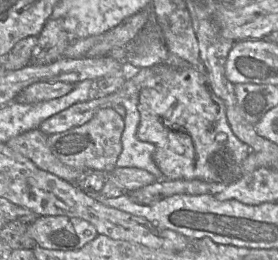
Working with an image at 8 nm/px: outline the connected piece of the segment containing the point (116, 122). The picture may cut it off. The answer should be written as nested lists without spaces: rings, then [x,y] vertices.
[[[103,107],[97,110],[86,123],[49,135],[48,146],[52,153],[67,166],[83,171],[110,173],[116,167],[122,151],[123,128],[124,118],[113,107]]]

